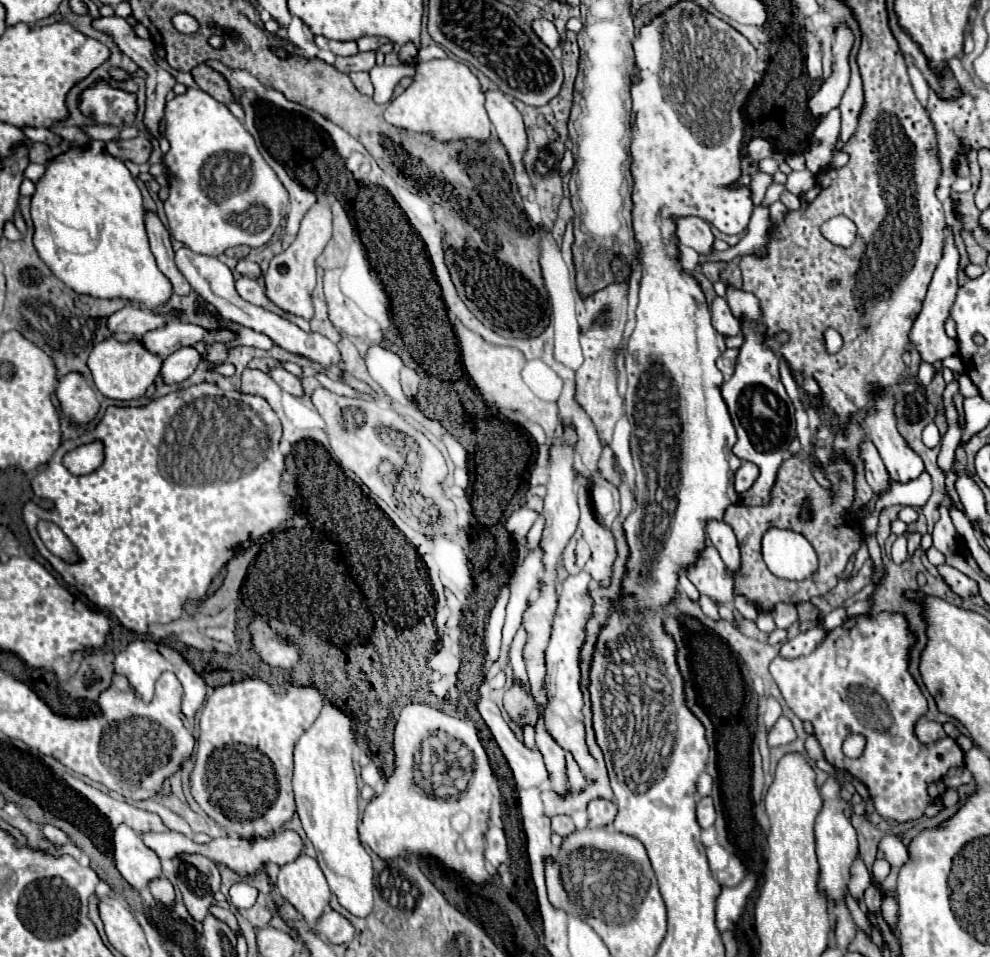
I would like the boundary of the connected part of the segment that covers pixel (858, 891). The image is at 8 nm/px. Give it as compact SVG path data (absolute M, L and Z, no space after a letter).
M858 858L852 866L852 880L850 880L850 894L856 902L864 900L864 892L866 888L872 886L872 874L870 870L864 866L862 858Z

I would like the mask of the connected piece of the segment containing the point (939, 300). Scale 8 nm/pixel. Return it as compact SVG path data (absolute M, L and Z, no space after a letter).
M946 226L946 242L944 242L942 260L936 266L936 272L932 276L932 282L930 282L930 288L928 288L928 294L926 294L926 300L924 300L924 306L922 306L922 310L920 310L920 314L914 322L912 334L910 334L910 340L916 342L916 350L919 352L922 361L934 363L958 352L956 340L948 338L946 332L944 332L944 320L948 318L950 306L952 306L956 290L958 290L958 272L960 272L960 252L958 252L958 246L954 242L952 226Z

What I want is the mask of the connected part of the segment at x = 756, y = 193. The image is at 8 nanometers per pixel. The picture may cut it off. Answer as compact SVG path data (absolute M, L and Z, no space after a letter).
M758 172L752 176L752 182L750 182L750 190L752 190L752 200L754 200L754 206L758 206L762 200L764 200L764 194L768 190L768 186L772 184L772 176L766 174L766 172Z

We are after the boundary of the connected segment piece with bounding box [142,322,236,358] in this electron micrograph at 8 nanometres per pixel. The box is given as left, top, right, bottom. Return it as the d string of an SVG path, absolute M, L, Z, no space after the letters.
M168 322L164 328L146 332L142 336L142 342L148 350L166 358L182 346L194 346L198 342L204 342L210 346L212 342L230 342L232 338L236 338L236 334L232 334L232 330L224 330L220 326L206 330L198 324Z

